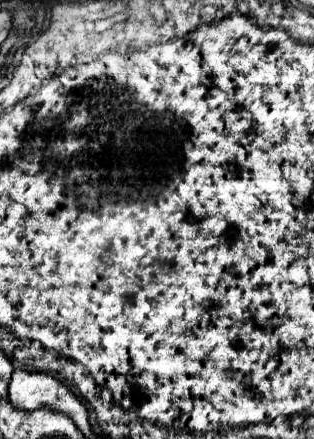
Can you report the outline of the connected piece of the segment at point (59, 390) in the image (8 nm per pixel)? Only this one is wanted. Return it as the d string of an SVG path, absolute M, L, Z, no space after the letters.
M16 370L12 374L10 402L20 410L36 410L48 404L50 408L68 416L84 408L84 404L54 376L24 370Z

